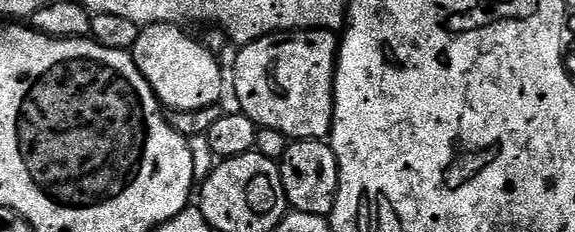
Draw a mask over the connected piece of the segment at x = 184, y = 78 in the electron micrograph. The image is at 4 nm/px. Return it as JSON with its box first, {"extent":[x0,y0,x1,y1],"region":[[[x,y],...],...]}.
{"extent":[131,22,227,110],"region":[[[156,22],[141,27],[139,40],[131,51],[135,64],[147,84],[156,94],[162,107],[169,110],[198,110],[218,105],[222,100],[221,89],[226,89],[227,78],[221,75],[217,58],[201,42],[184,34],[180,25],[172,22]]]}

